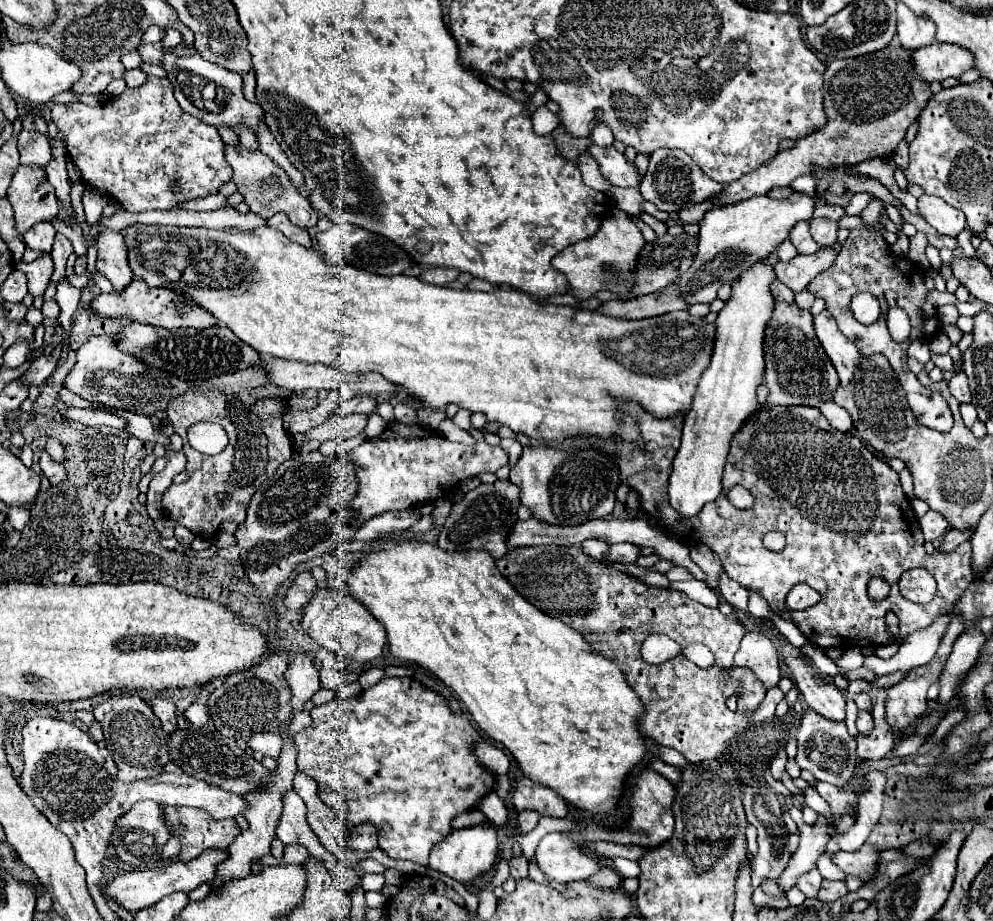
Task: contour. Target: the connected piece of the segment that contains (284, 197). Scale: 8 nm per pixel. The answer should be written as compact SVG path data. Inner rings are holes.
M226 146L226 160L234 170L232 182L238 186L238 192L244 196L244 202L250 206L250 210L254 214L260 214L264 218L272 218L278 212L286 212L290 222L300 226L300 228L316 226L320 214L310 206L308 200L304 200L298 194L294 184L288 180L286 172L278 164L274 164L266 154L262 154L260 150L250 152L244 146L238 146L238 148Z

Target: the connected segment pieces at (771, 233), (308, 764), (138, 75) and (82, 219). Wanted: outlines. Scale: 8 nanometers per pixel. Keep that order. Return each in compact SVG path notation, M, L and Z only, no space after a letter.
M792 194L788 200L772 200L770 196L752 196L732 206L712 208L704 214L700 222L698 236L698 252L688 272L680 274L678 290L686 298L686 304L712 302L716 298L716 290L722 284L730 284L748 262L756 262L760 254L768 254L768 250L776 250L788 236L788 230L798 220L810 220L814 210L812 198L806 194Z
M384 678L382 682L378 682L376 686L364 690L358 698L354 700L346 700L346 698L340 698L336 696L332 702L324 704L324 706L316 706L312 712L312 720L314 724L302 732L298 732L294 736L294 742L296 742L296 752L298 752L298 768L306 774L310 774L320 790L326 790L326 792L340 792L344 798L346 798L346 804L348 804L348 822L352 826L356 824L362 824L362 822L372 822L376 828L378 828L378 834L380 834L380 848L390 856L390 858L398 858L398 860L410 860L410 862L416 862L416 864L428 864L428 854L432 850L432 846L436 846L438 842L446 840L448 834L452 832L452 820L456 816L460 816L462 812L468 812L472 808L476 808L476 804L486 796L490 794L494 788L496 788L496 774L492 774L488 768L484 768L476 754L474 754L474 746L478 742L482 742L484 738L480 736L480 732L472 726L472 722L468 720L468 716L464 712L452 712L450 708L450 702L446 698L442 698L440 694L424 688L420 682L416 682L414 678Z
M126 70L124 72L124 82L126 82L128 88L140 86L144 82L144 78L146 78L146 74L142 70Z
M81 181L74 182L71 186L70 197L71 204L76 213L77 220L84 235L88 235L91 226L86 222L85 212L82 205L82 195L85 190L85 185Z

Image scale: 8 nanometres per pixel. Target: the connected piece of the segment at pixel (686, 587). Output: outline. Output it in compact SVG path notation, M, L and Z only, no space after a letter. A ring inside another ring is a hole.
M688 580L688 582L670 582L670 588L684 592L688 598L708 606L708 608L718 608L718 596L712 588L706 586L706 582L700 580Z

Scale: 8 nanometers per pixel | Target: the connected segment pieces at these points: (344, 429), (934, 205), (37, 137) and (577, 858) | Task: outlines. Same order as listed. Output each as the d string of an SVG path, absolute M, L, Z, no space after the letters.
M350 414L350 416L332 416L328 418L324 424L312 428L310 432L306 432L304 436L310 440L318 440L318 442L324 442L324 440L330 440L330 438L336 438L336 440L346 440L346 438L352 438L352 436L358 436L364 432L368 424L368 416L366 414Z
M922 196L918 200L918 210L926 218L930 226L934 226L940 234L958 236L966 228L964 212L946 204L942 198L936 196Z
M22 130L18 134L18 152L20 164L46 166L52 160L50 140L36 130Z
M560 832L546 834L540 840L534 860L548 878L560 884L586 880L600 868L576 838Z

